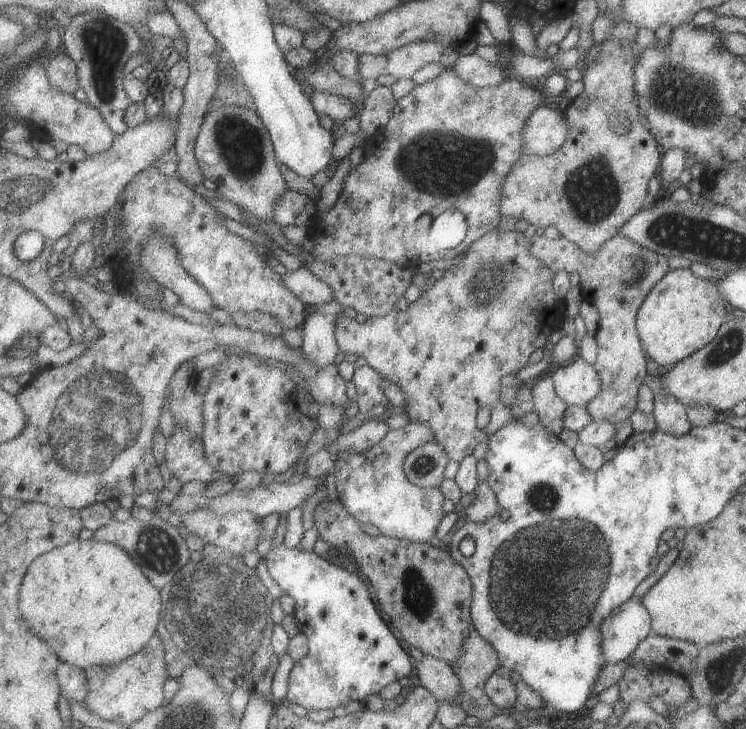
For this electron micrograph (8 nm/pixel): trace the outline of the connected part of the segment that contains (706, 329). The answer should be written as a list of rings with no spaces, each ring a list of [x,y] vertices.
[[[669,269],[647,294],[636,316],[643,348],[659,366],[675,366],[716,338],[728,318],[726,304],[714,282],[695,275],[691,269]]]

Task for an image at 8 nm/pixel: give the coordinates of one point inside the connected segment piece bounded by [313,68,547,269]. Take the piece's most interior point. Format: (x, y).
(450, 145)

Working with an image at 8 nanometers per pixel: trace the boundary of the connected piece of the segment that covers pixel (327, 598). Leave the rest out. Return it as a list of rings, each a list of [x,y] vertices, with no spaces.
[[[286,544],[272,546],[265,558],[272,577],[281,587],[283,594],[295,599],[294,614],[300,622],[302,632],[308,634],[311,642],[310,656],[302,658],[292,673],[289,704],[303,705],[308,711],[336,710],[352,702],[364,702],[372,694],[380,694],[386,686],[416,673],[417,663],[408,654],[404,644],[398,640],[390,624],[384,620],[370,586],[361,572],[352,572],[332,564],[318,552],[303,550],[300,546],[288,548]]]

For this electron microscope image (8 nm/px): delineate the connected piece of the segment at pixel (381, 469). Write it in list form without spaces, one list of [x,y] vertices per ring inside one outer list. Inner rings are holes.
[[[411,422],[404,428],[394,429],[380,444],[374,446],[368,452],[362,454],[350,454],[340,452],[336,470],[339,496],[348,508],[350,514],[355,516],[362,524],[377,526],[384,535],[389,537],[409,540],[416,543],[430,543],[436,536],[442,522],[449,522],[451,516],[444,510],[444,502],[447,496],[441,487],[422,488],[408,478],[406,461],[410,453],[420,446],[426,446],[428,442],[437,440],[436,431],[432,426],[423,422]]]

